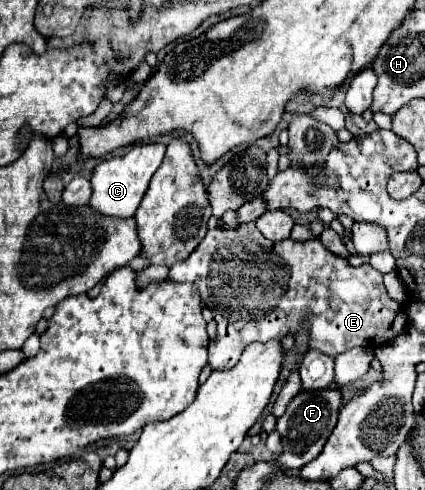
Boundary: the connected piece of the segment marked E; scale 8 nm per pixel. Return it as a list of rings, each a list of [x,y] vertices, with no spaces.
[[[254,223],[240,225],[232,231],[222,227],[208,229],[206,239],[196,247],[196,251],[192,251],[184,261],[170,267],[168,279],[180,283],[194,283],[200,291],[202,301],[214,313],[218,329],[216,337],[208,343],[208,363],[212,365],[212,369],[234,367],[248,343],[266,343],[268,339],[282,339],[290,329],[296,333],[302,321],[308,321],[310,325],[310,347],[330,357],[338,357],[340,353],[358,345],[364,347],[364,343],[366,349],[386,345],[394,341],[408,325],[404,305],[388,297],[386,287],[382,283],[382,275],[368,263],[352,267],[346,259],[334,255],[328,247],[324,247],[320,239],[310,239],[304,243],[296,243],[292,239],[270,243],[270,239],[266,239]]]

